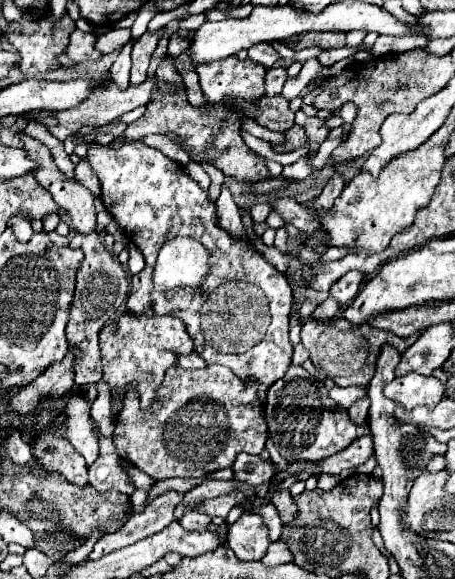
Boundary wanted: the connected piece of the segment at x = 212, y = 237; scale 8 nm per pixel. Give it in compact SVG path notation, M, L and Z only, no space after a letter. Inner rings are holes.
M125 141L123 147L107 147L107 145L95 145L89 147L89 163L93 167L93 173L99 177L103 193L103 205L113 215L117 225L123 229L123 233L141 249L145 257L145 269L131 277L131 289L127 297L127 311L135 315L175 315L179 317L189 337L193 339L195 353L205 359L207 363L225 365L239 379L255 379L259 383L259 403L261 407L267 401L267 387L271 383L283 379L285 371L291 365L293 345L289 341L289 317L291 317L291 285L285 275L281 275L273 265L269 265L249 243L235 241L231 235L223 229L217 229L217 215L215 215L215 203L207 201L207 191L203 191L183 169L183 165L171 161L161 151L147 147L143 141ZM175 235L195 235L207 251L209 251L209 263L211 271L205 279L205 287L197 287L191 291L175 289L159 293L151 287L151 263L155 263L155 251L163 247L167 239L175 239Z

